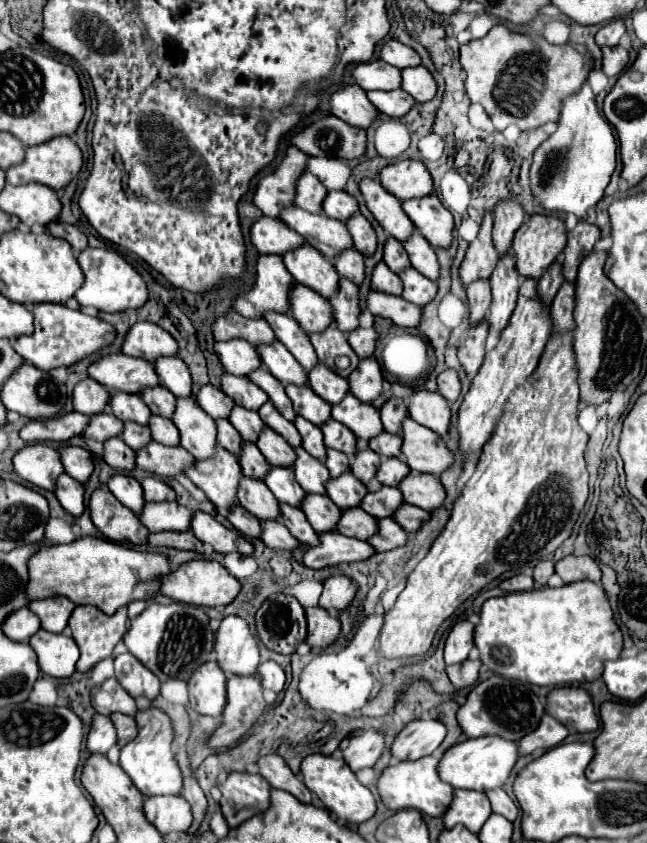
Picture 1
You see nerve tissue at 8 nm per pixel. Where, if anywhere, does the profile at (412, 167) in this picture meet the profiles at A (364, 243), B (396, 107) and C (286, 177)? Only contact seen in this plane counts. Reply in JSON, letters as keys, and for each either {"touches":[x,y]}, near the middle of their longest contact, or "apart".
{"A":"apart","B":"apart","C":"apart"}

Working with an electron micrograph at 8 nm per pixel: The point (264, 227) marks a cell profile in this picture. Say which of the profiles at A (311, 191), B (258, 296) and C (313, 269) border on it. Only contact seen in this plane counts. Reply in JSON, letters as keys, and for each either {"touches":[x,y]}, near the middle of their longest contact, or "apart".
{"A":"apart","B":{"touches":[271,254]},"C":{"touches":[293,249]}}

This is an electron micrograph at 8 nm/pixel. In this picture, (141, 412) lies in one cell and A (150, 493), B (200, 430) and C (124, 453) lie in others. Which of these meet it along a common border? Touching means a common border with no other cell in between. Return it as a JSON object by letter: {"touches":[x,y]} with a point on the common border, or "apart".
{"A":"apart","B":"apart","C":"apart"}

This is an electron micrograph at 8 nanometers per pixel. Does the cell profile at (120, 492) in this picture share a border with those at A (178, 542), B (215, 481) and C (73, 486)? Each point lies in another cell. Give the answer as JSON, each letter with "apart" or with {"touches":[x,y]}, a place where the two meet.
{"A":"apart","B":"apart","C":"apart"}

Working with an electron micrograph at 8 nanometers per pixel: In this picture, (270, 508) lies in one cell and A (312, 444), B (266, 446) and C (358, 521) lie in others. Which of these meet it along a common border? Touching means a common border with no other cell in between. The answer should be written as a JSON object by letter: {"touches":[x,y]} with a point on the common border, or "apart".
{"A":"apart","B":"apart","C":"apart"}

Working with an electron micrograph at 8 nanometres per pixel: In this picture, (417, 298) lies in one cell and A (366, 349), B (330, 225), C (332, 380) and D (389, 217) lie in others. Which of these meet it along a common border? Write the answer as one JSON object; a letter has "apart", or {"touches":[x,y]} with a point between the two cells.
{"A":"apart","B":"apart","C":"apart","D":"apart"}

